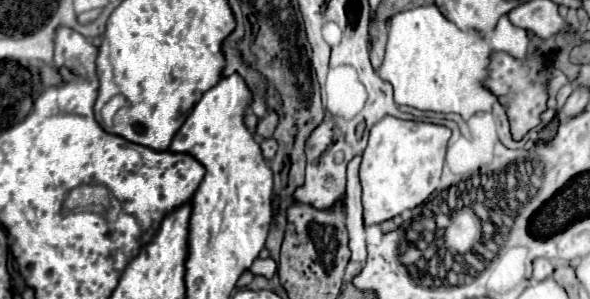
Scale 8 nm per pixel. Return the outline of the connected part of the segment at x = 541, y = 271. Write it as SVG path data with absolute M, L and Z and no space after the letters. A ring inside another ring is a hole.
M538 258L538 260L534 262L534 278L536 278L536 280L548 278L548 276L552 276L552 272L554 272L554 266L552 266L550 260Z

